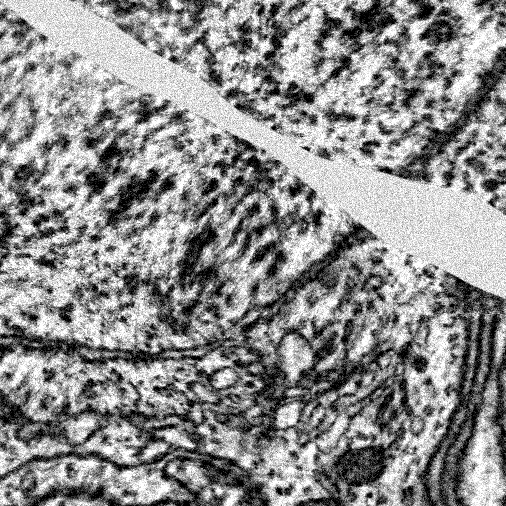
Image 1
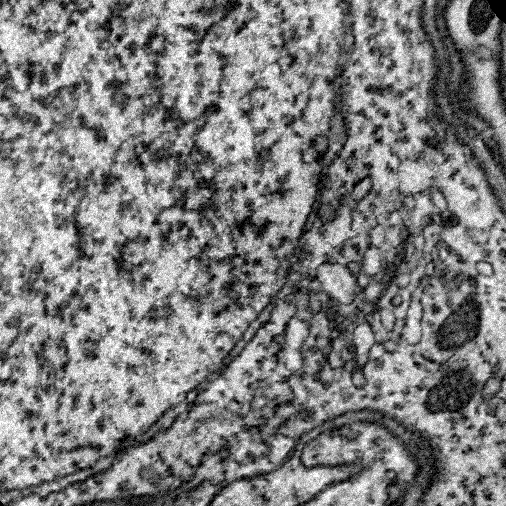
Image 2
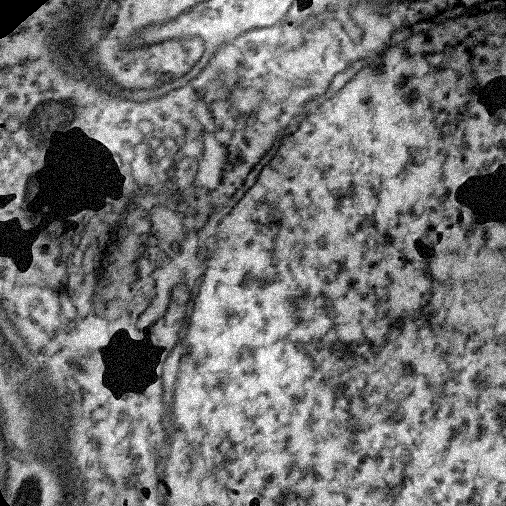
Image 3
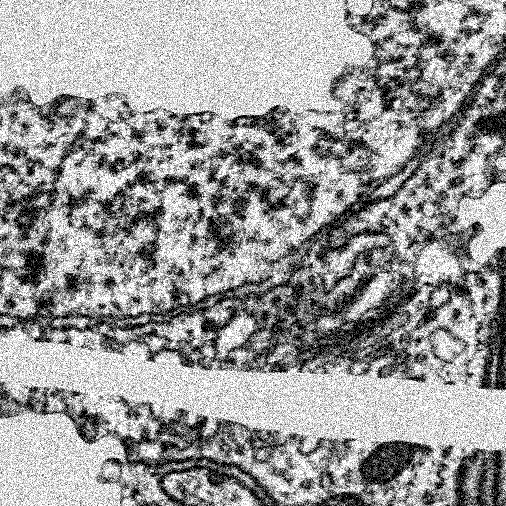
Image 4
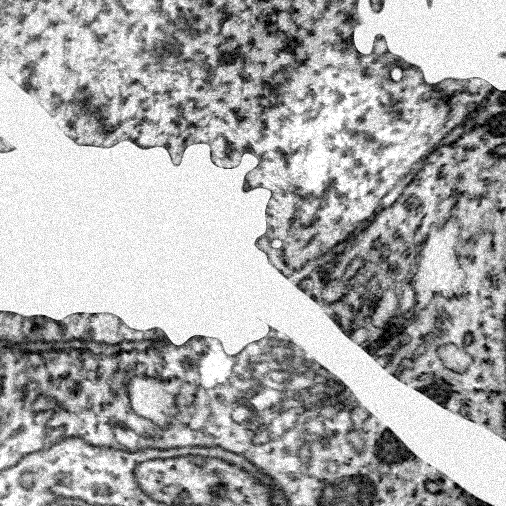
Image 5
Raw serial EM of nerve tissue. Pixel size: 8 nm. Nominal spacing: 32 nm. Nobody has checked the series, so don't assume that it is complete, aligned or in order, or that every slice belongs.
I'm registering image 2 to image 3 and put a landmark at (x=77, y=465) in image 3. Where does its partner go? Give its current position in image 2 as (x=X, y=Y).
(x=432, y=44)

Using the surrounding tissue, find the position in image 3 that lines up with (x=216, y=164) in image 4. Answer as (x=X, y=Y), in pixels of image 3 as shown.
(x=321, y=278)

